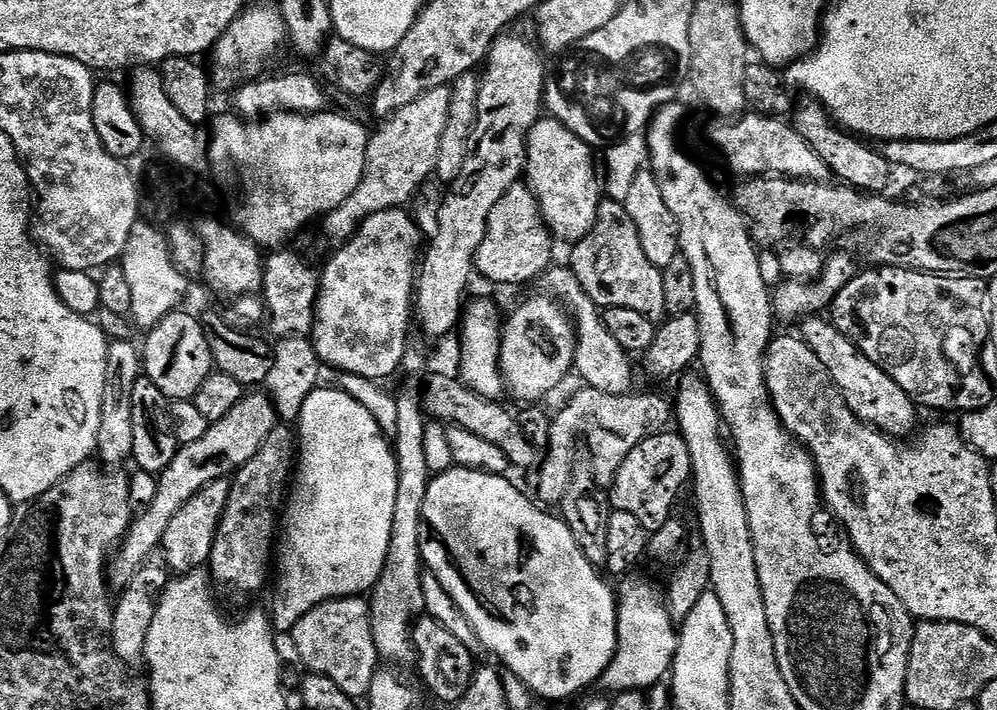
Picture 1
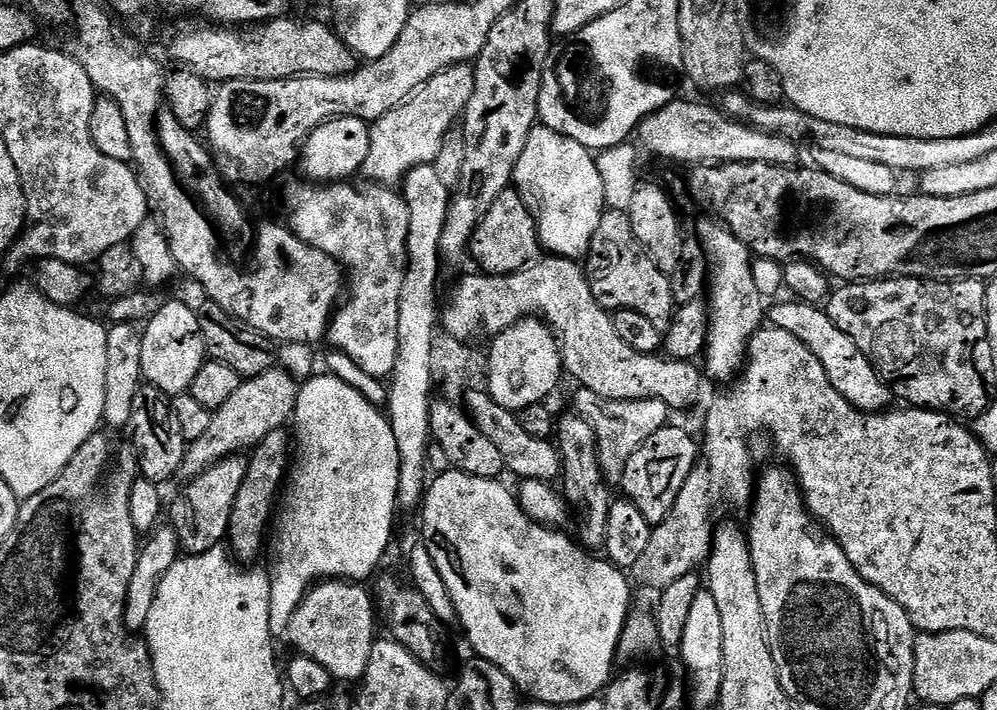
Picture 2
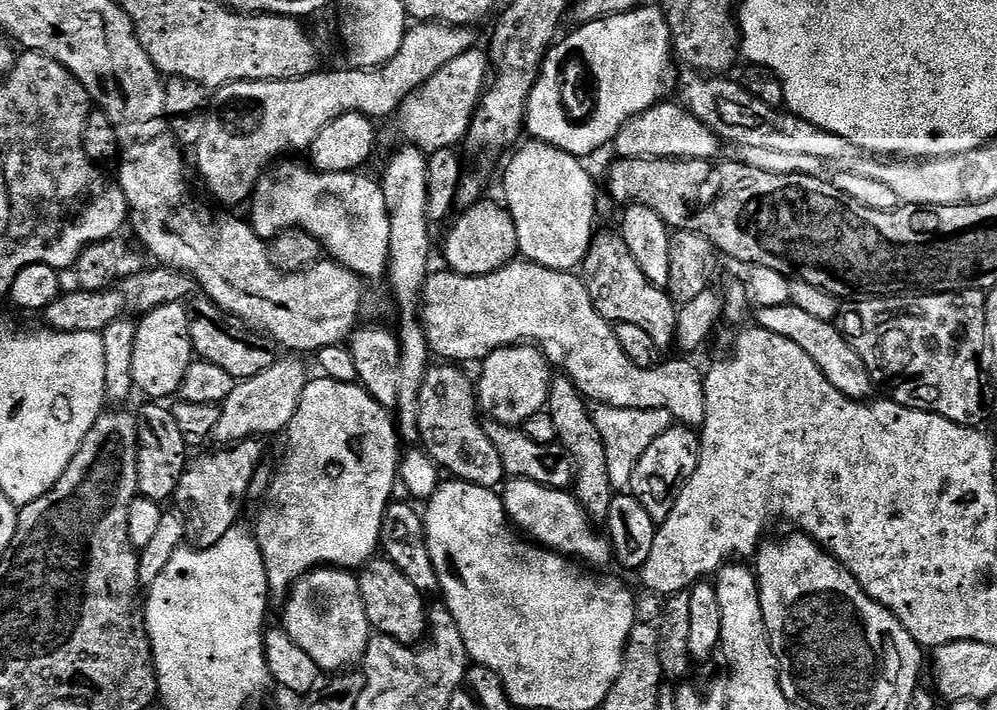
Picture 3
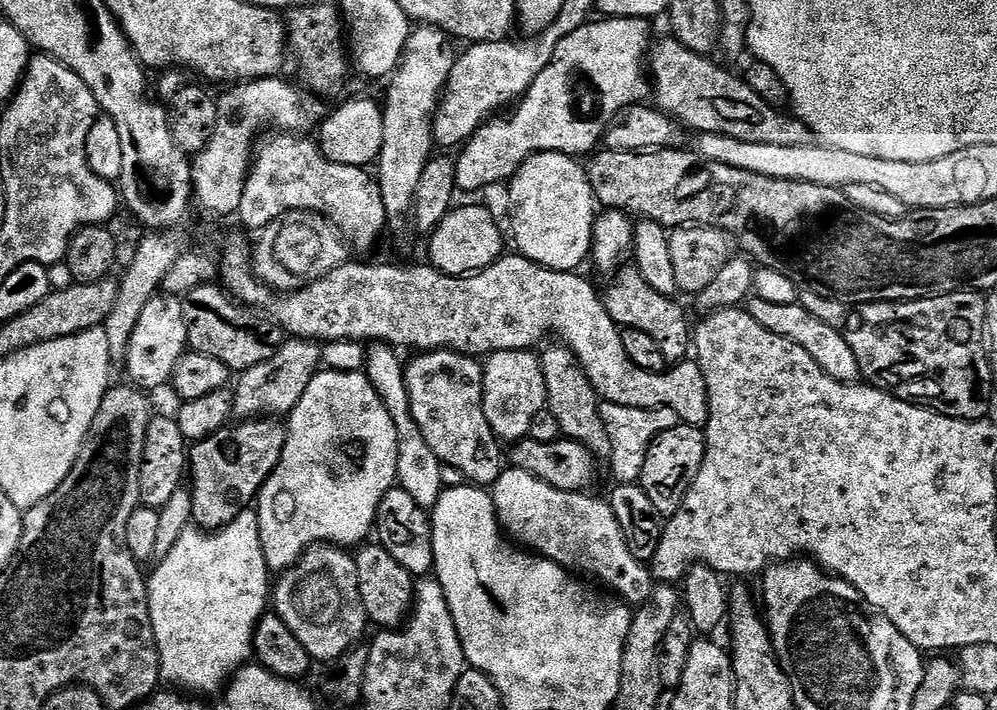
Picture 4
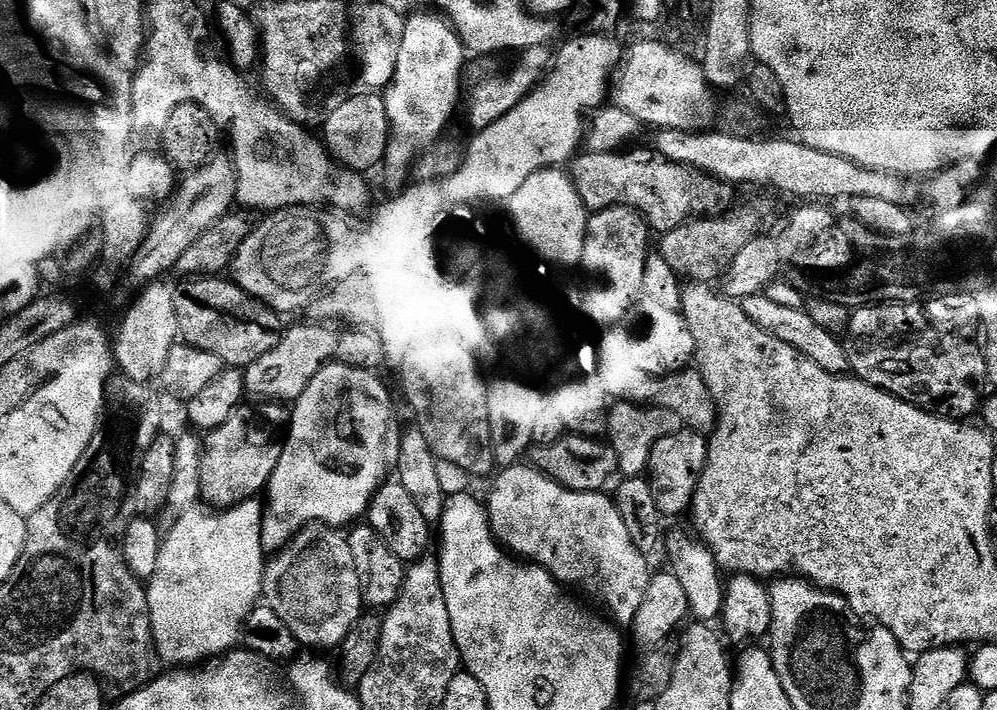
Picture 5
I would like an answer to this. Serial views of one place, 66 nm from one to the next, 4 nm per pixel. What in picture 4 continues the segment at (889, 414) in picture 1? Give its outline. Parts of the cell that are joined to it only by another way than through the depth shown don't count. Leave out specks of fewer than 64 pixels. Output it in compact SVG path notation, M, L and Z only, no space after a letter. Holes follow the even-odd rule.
M753 295L747 301L746 311L754 318L754 322L758 322L758 326L782 338L790 338L790 342L802 346L802 350L806 350L806 354L810 354L810 358L814 358L816 365L826 374L830 374L830 378L843 384L855 384L861 379L858 358L854 358L854 350L850 350L843 331L834 326L826 326L826 322L814 318L814 314L810 314L810 310L806 310L799 302L792 305L774 305Z

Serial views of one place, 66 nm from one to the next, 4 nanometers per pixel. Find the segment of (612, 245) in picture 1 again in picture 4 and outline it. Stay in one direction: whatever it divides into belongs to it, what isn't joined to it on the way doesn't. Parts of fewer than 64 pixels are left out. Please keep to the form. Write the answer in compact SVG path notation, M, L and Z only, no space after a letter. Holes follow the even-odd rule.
M625 266L611 277L612 285L608 289L603 289L602 299L604 308L610 314L610 318L621 329L633 328L642 330L658 342L658 350L662 350L665 361L669 365L678 364L687 361L690 356L690 349L694 344L694 332L688 328L688 316L684 313L684 308L670 296L658 294L646 278L635 266Z

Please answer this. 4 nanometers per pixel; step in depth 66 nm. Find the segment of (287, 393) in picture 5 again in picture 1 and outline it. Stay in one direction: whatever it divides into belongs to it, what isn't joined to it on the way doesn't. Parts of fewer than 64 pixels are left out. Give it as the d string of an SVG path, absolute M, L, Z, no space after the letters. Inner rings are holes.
M260 390L253 392L256 392L253 396L252 393L244 395L242 402L238 402L238 406L226 414L226 418L209 424L206 435L198 438L198 442L183 445L174 462L170 462L165 472L159 473L160 485L154 502L133 519L107 569L108 583L113 589L125 588L148 557L163 545L170 518L174 518L174 514L178 514L178 510L182 510L182 506L186 506L194 494L212 482L235 476L242 466L246 466L246 462L250 462L250 458L254 458L254 454L258 454L258 450L262 450L262 442L266 442L266 438L270 438L278 426L278 417L272 397L263 391L260 393Z

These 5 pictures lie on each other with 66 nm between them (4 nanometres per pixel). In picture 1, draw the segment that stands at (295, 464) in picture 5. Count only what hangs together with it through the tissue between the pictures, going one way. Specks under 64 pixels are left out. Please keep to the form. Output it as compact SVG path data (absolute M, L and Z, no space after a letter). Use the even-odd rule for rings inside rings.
M317 386L313 389L302 406L298 419L298 467L294 472L294 487L286 501L286 507L282 512L282 535L278 540L278 568L280 564L280 577L276 580L276 597L272 600L270 616L272 627L277 633L291 633L294 625L304 617L314 606L318 606L327 600L340 600L343 596L363 597L371 593L384 573L384 563L390 550L392 541L392 527L394 526L394 502L398 498L398 466L396 465L396 453L389 437L378 426L374 414L362 406L349 392L343 392L339 386L324 388Z

